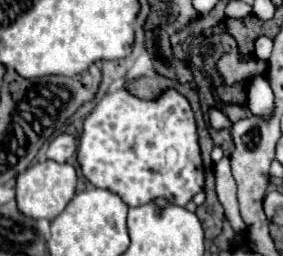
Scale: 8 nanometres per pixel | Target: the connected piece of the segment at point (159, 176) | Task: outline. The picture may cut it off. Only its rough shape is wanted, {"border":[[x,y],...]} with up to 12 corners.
{"border":[[126,88],[84,120],[90,186],[126,206],[204,188],[194,114]]}

